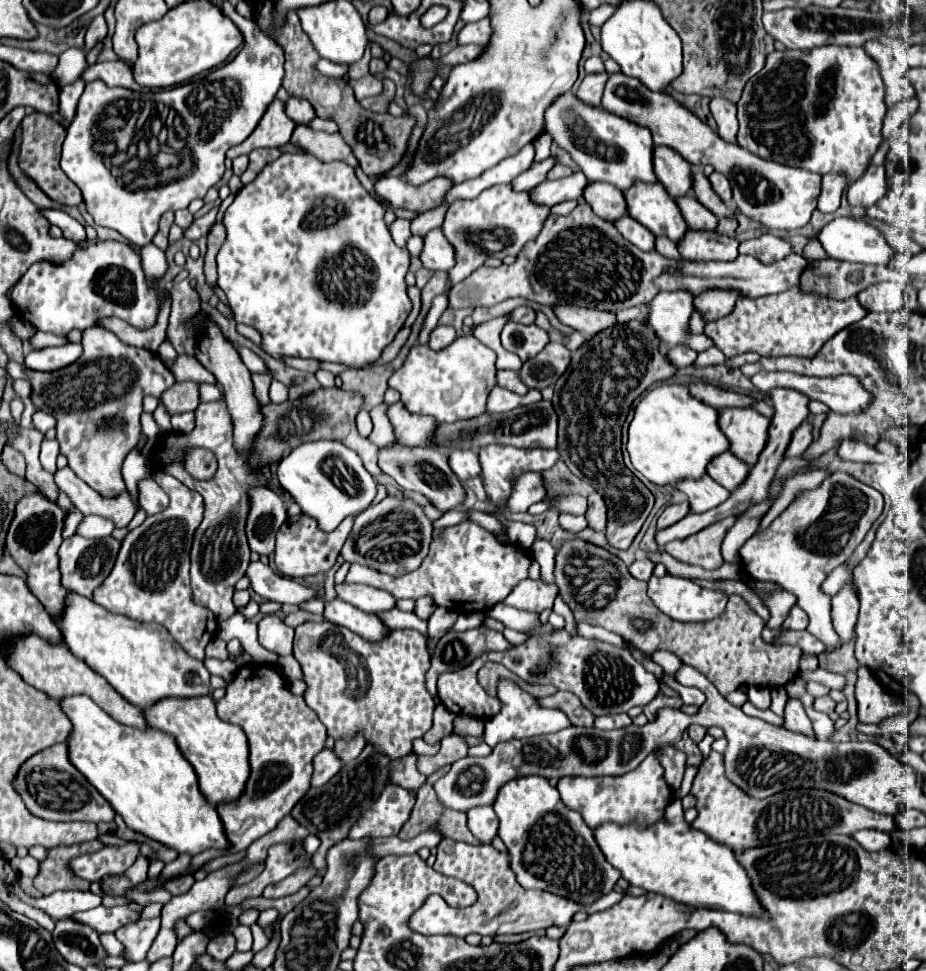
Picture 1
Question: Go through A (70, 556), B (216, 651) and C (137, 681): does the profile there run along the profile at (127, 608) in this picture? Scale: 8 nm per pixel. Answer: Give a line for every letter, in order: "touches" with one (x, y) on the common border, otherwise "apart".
A: touches (109, 572)
B: touches (207, 646)
C: touches (148, 622)

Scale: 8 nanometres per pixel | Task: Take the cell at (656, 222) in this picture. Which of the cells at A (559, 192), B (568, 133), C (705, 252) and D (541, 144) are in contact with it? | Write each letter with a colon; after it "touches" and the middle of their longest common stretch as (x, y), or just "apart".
A: apart
B: touches (639, 181)
C: touches (683, 235)
D: apart

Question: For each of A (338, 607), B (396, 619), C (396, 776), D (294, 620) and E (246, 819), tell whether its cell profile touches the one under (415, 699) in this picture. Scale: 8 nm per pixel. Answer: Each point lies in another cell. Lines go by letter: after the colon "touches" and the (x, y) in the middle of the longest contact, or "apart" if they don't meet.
A: touches (355, 632)
B: touches (410, 628)
C: touches (403, 756)
D: touches (309, 621)
E: touches (316, 714)

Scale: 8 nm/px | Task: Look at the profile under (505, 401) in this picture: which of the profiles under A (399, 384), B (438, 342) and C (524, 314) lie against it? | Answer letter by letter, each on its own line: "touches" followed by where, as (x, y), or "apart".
A: touches (488, 395)
B: apart
C: apart

